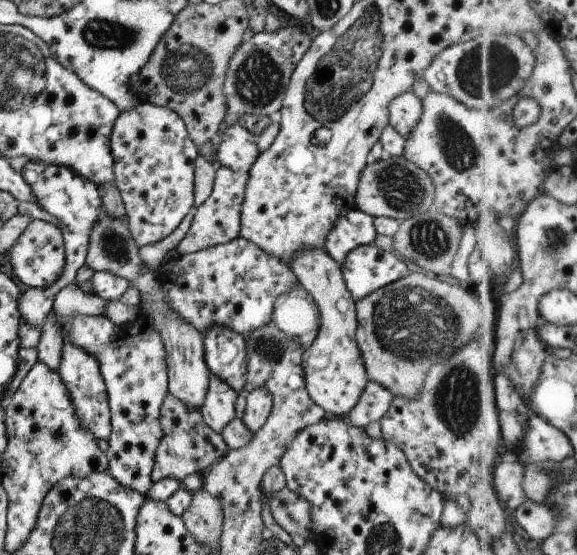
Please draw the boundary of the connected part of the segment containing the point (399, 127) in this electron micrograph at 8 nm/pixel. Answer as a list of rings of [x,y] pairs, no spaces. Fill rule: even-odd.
[[[412,90],[402,92],[389,103],[388,111],[389,123],[406,138],[421,118],[422,100]]]

